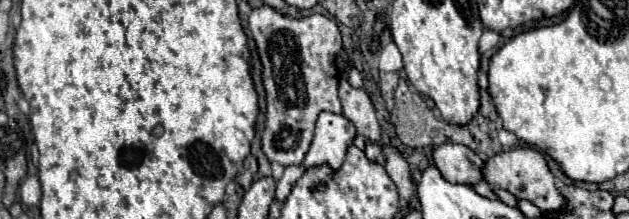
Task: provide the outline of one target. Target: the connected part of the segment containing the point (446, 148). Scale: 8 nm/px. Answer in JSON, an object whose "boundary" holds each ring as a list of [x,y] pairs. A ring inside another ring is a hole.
{"boundary":[[[442,144],[434,148],[430,164],[436,166],[448,182],[474,184],[482,180],[480,164],[484,164],[484,160],[462,144]]]}

